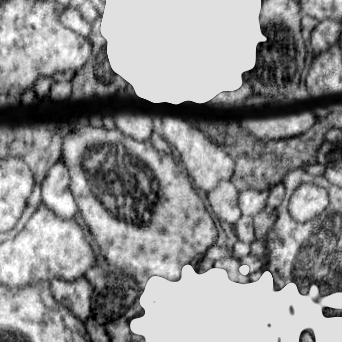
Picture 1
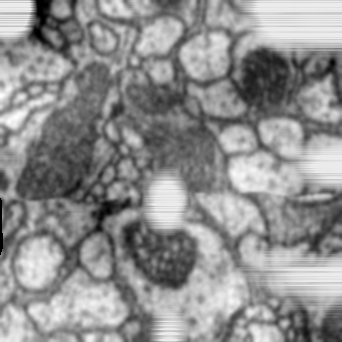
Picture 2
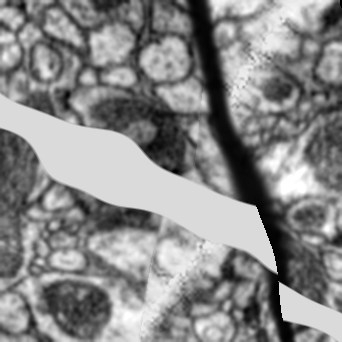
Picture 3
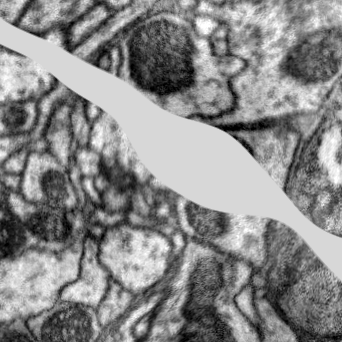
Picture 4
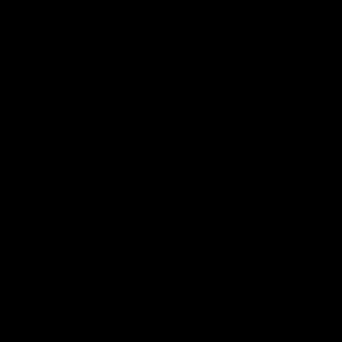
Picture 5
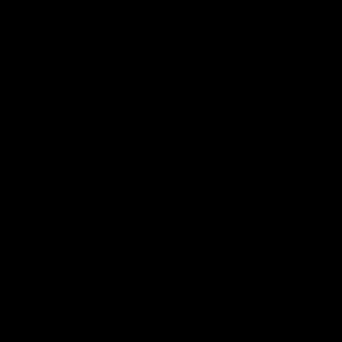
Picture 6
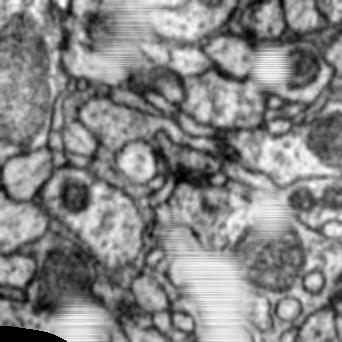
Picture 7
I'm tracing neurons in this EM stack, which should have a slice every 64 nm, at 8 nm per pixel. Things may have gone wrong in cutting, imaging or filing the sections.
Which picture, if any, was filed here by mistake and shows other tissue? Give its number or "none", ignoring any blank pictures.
4

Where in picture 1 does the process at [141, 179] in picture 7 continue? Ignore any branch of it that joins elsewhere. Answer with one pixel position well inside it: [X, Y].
[225, 200]

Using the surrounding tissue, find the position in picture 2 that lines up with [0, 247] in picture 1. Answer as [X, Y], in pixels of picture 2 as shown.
[32, 307]

